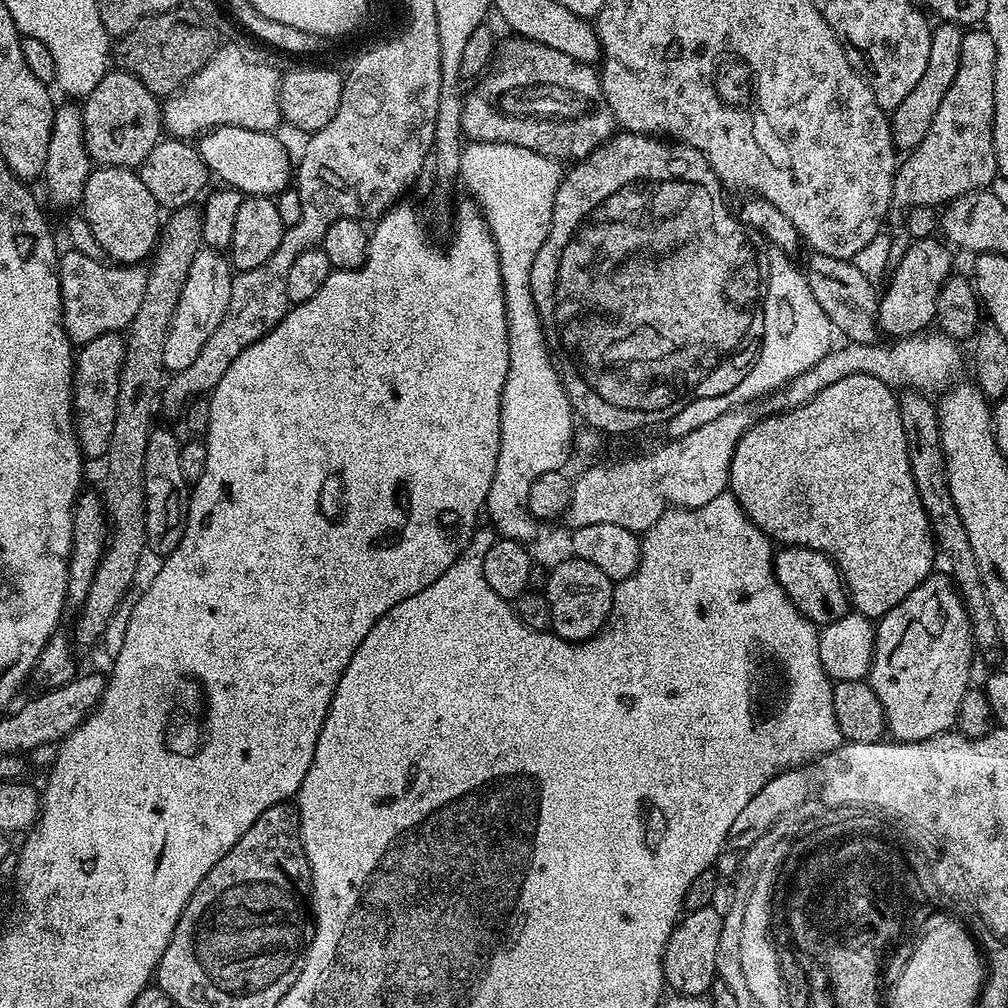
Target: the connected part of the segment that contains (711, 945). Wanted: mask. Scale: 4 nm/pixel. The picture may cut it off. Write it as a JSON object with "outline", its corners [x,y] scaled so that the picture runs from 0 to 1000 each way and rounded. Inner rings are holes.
{"outline":[[[703,899],[701,901],[697,901],[696,903],[683,905],[682,908],[680,908],[678,912],[672,916],[670,923],[665,927],[665,931],[661,935],[661,942],[659,943],[659,974],[668,985],[676,988],[698,988],[699,985],[705,981],[706,973],[711,971],[710,951],[712,950],[712,931],[716,929],[716,915],[718,914],[718,910],[713,904],[710,906],[708,902],[709,900]]]}

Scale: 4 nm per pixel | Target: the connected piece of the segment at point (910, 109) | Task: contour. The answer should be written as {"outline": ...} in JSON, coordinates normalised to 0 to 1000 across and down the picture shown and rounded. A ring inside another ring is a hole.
{"outline":[[[933,22],[926,27],[925,37],[923,38],[922,64],[927,65],[927,70],[924,72],[923,77],[914,78],[910,82],[913,84],[910,87],[908,84],[899,93],[899,97],[893,104],[884,108],[883,111],[885,138],[891,141],[894,148],[906,149],[913,144],[915,137],[919,137],[925,114],[935,101],[938,89],[942,89],[942,81],[946,81],[946,73],[950,73],[950,62],[954,58],[955,37],[956,32],[953,25]]]}

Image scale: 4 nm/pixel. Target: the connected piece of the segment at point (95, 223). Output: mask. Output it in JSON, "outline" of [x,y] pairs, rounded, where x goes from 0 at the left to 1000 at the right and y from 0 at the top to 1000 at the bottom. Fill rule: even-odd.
{"outline":[[[96,166],[83,182],[81,193],[81,213],[87,218],[104,255],[129,263],[146,259],[152,253],[161,229],[161,207],[132,168]]]}

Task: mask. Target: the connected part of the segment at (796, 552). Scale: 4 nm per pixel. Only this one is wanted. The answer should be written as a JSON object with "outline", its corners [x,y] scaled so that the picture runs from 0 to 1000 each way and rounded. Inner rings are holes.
{"outline":[[[778,542],[769,549],[768,563],[770,576],[776,586],[784,593],[784,597],[792,607],[797,609],[805,619],[816,621],[835,613],[842,606],[843,596],[833,566],[823,553],[816,548],[809,548],[803,544]]]}

